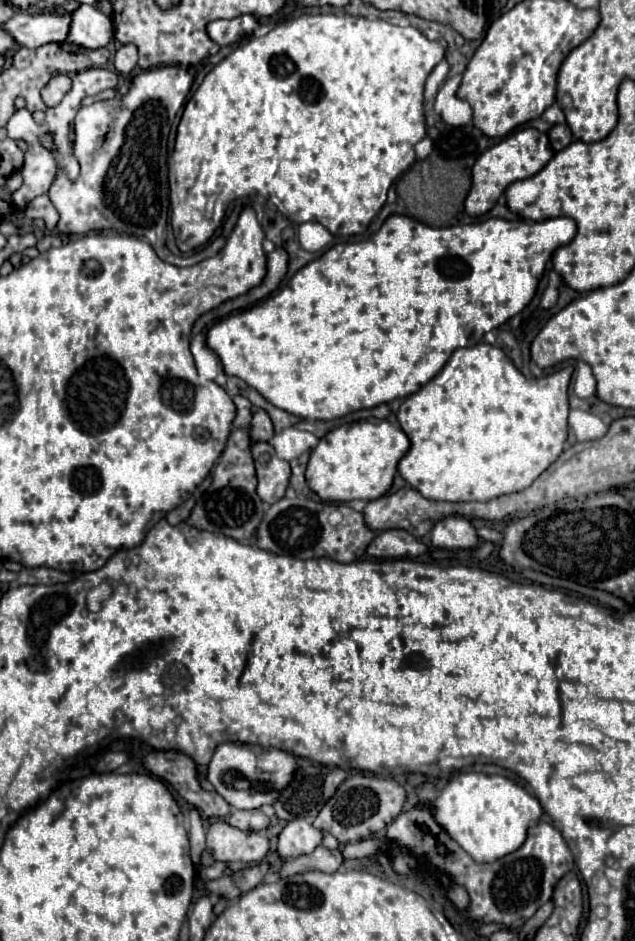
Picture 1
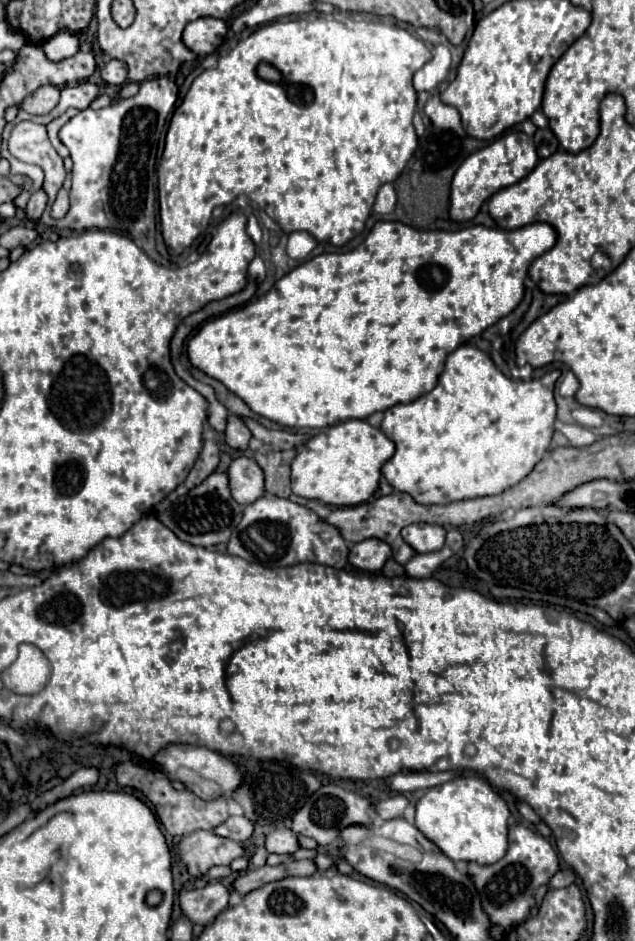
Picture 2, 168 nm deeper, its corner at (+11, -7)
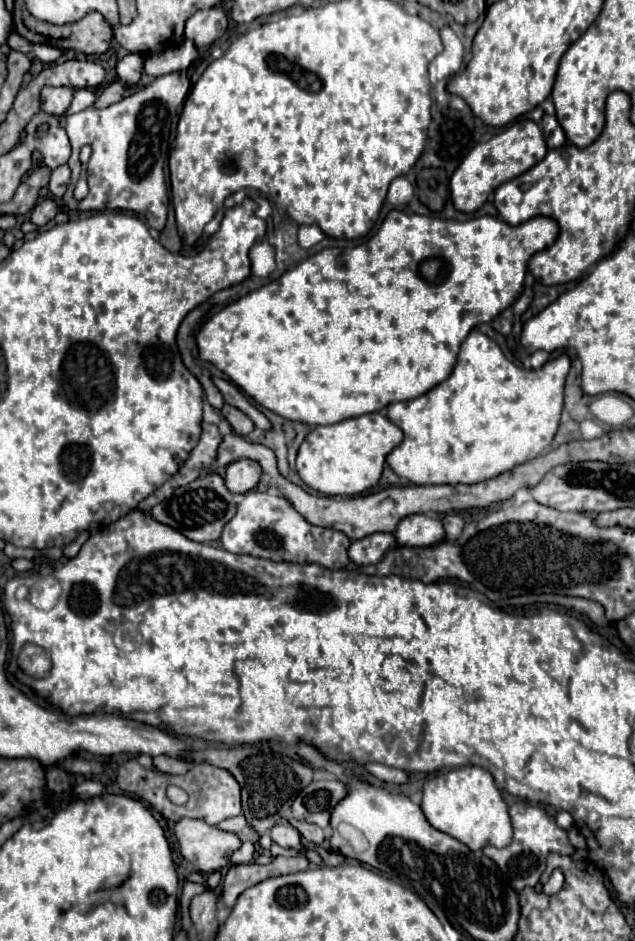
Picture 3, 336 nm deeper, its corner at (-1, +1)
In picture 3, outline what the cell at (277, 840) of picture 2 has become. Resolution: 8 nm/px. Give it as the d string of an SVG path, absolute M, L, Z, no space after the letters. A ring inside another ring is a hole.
M281 823L281 825L275 825L271 831L269 831L273 843L277 843L279 847L299 847L301 845L301 835L295 827L291 827L289 823Z

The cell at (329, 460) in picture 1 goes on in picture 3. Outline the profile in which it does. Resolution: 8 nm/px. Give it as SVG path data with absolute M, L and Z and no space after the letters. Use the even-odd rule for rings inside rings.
M367 413L309 431L297 453L297 473L305 485L323 495L359 495L377 485L385 457L403 441L403 431L381 413Z

